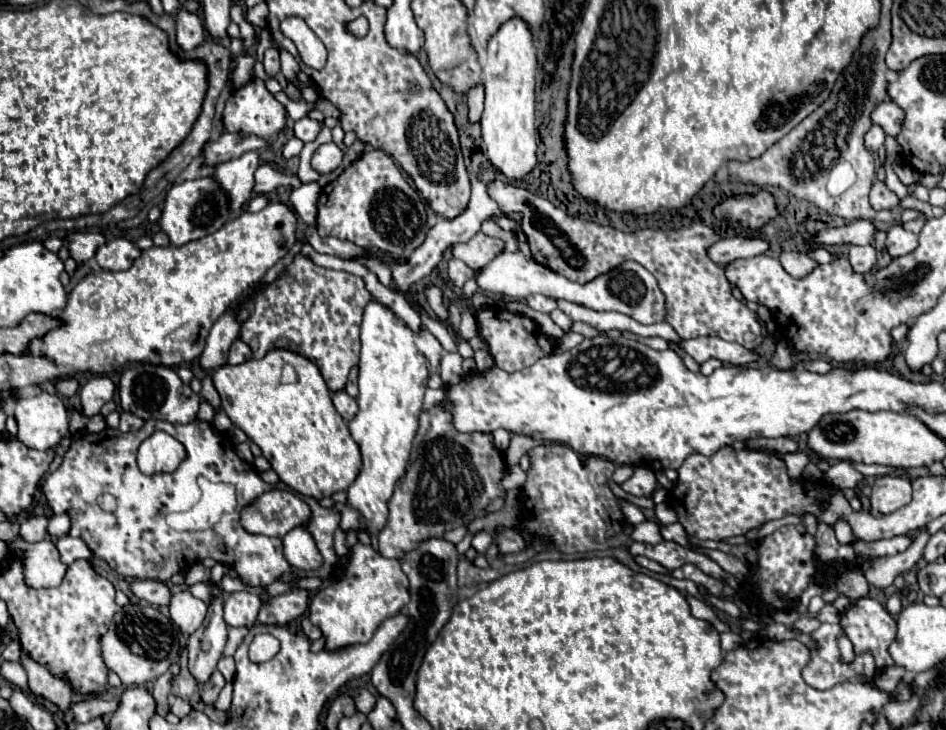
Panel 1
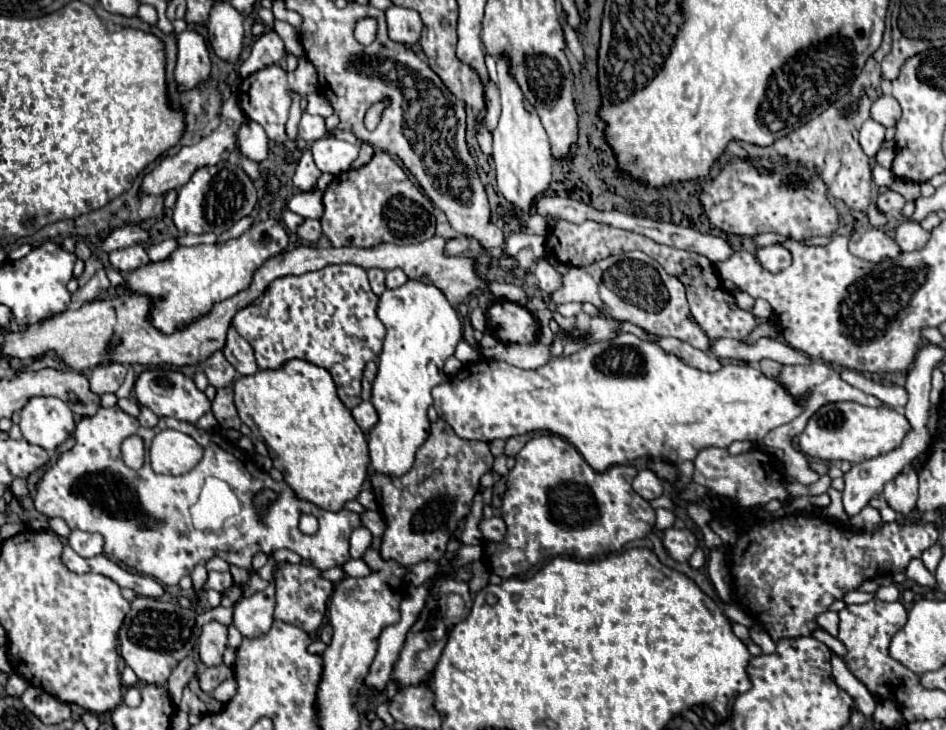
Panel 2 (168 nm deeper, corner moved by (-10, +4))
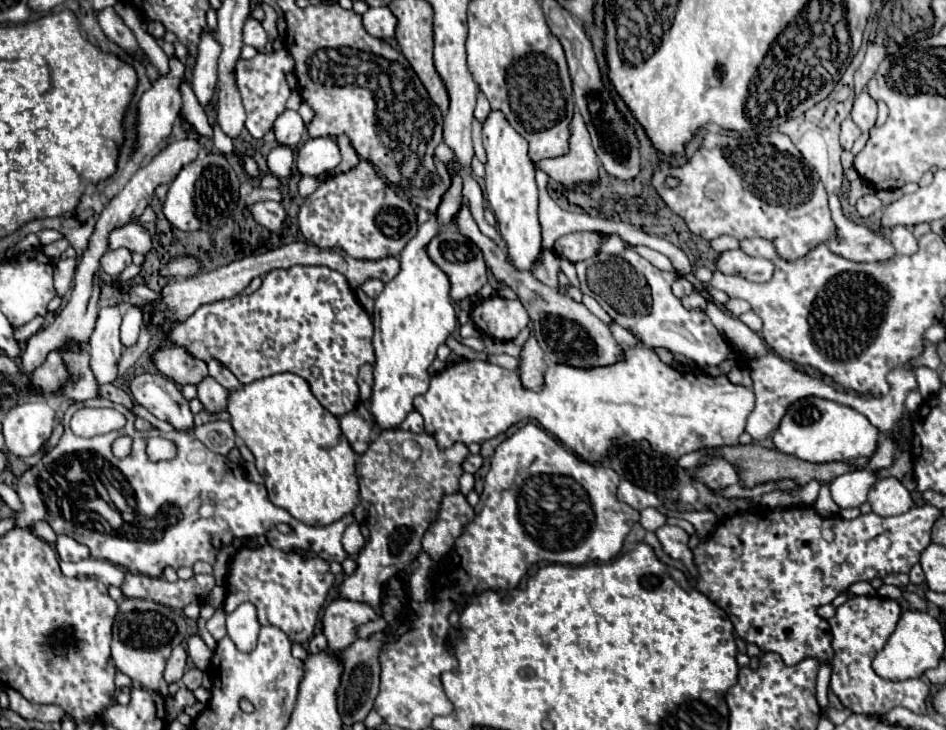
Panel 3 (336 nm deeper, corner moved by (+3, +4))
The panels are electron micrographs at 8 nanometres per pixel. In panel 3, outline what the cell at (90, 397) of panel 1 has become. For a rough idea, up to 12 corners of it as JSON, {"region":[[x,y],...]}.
{"region":[[101,307],[89,339],[97,385],[113,383],[121,357],[121,311]]}

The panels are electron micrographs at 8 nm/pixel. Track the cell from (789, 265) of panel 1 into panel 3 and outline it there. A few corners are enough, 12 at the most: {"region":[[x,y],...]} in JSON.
{"region":[[741,249],[725,251],[717,269],[753,283],[773,277],[773,263]]}

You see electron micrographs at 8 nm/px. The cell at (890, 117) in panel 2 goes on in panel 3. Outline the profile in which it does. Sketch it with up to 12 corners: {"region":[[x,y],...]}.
{"region":[[867,91],[855,97],[851,119],[861,131],[875,127],[877,101]]}

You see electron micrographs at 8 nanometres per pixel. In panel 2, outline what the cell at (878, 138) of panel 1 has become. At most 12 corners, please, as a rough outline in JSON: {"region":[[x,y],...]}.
{"region":[[874,119],[860,127],[860,147],[868,157],[880,149],[886,129]]}

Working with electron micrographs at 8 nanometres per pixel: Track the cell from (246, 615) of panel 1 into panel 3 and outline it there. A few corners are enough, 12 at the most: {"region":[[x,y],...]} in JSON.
{"region":[[253,603],[227,615],[227,635],[245,653],[257,645]]}

